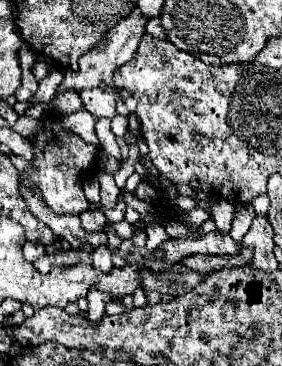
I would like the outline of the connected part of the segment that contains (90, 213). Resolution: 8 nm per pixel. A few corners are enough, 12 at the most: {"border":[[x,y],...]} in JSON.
{"border":[[99,208],[79,214],[81,226],[89,232],[103,230],[107,220]]}

